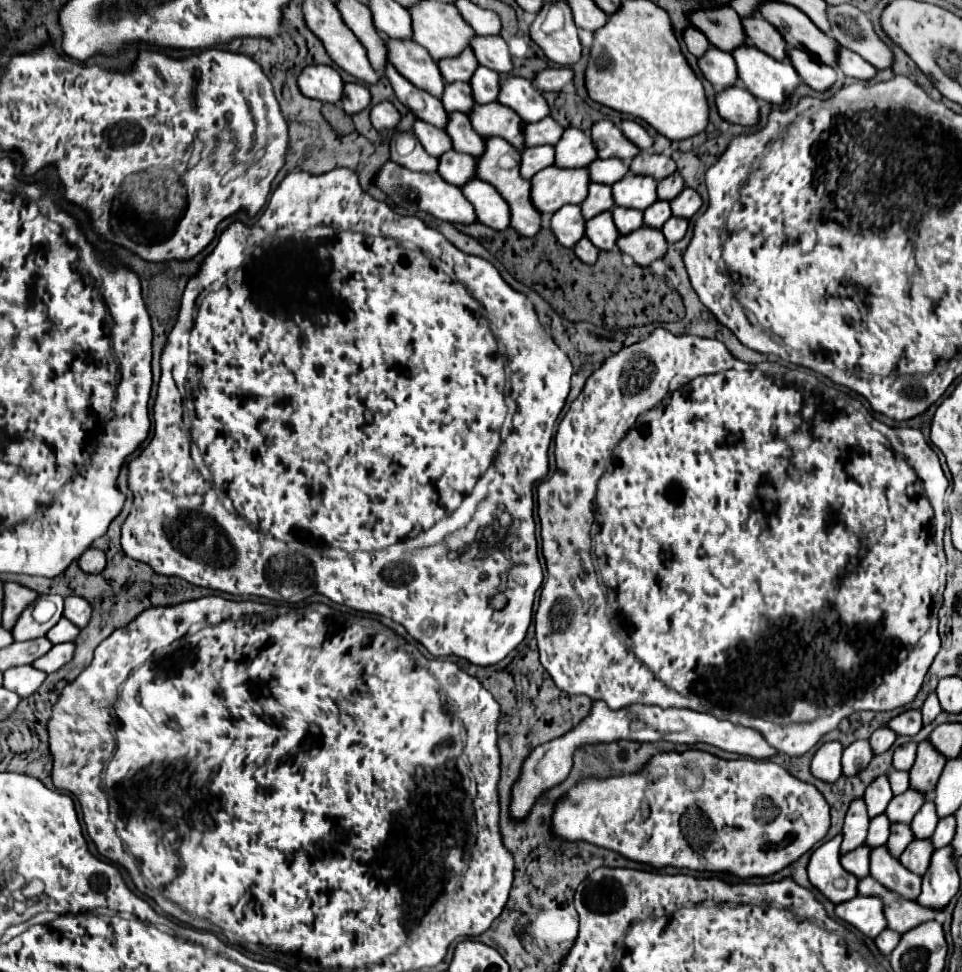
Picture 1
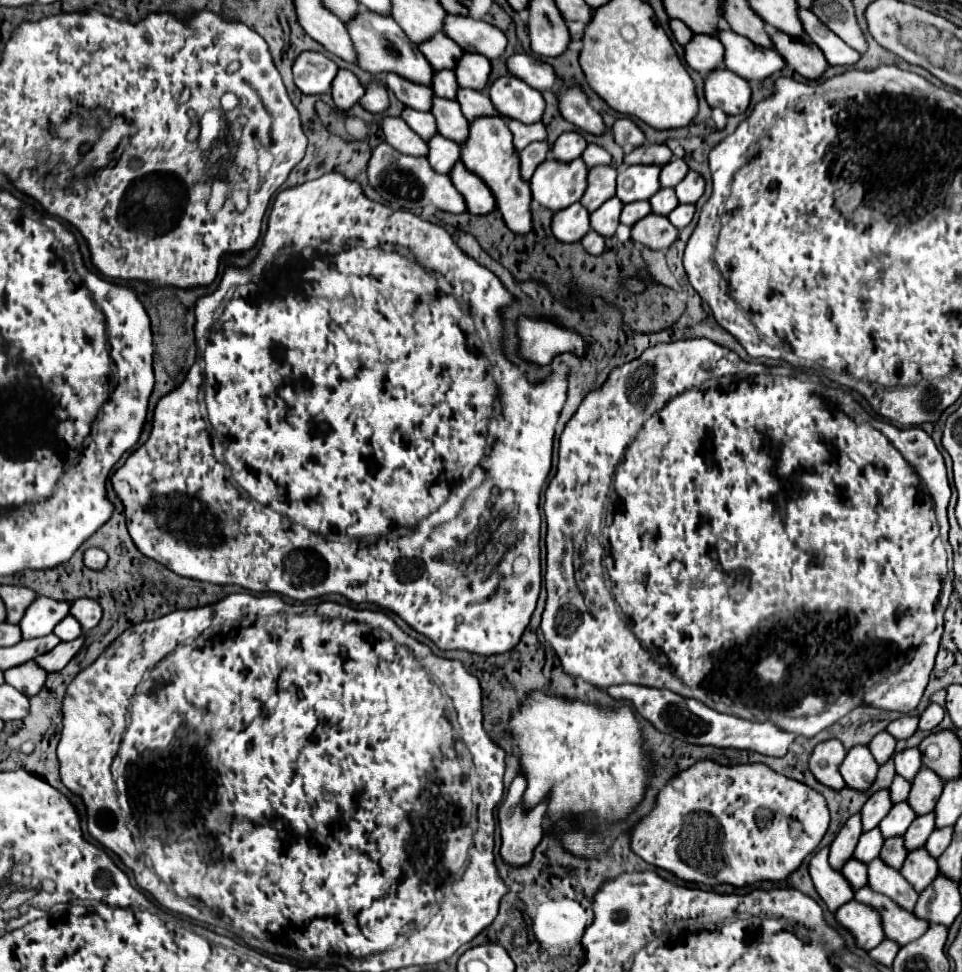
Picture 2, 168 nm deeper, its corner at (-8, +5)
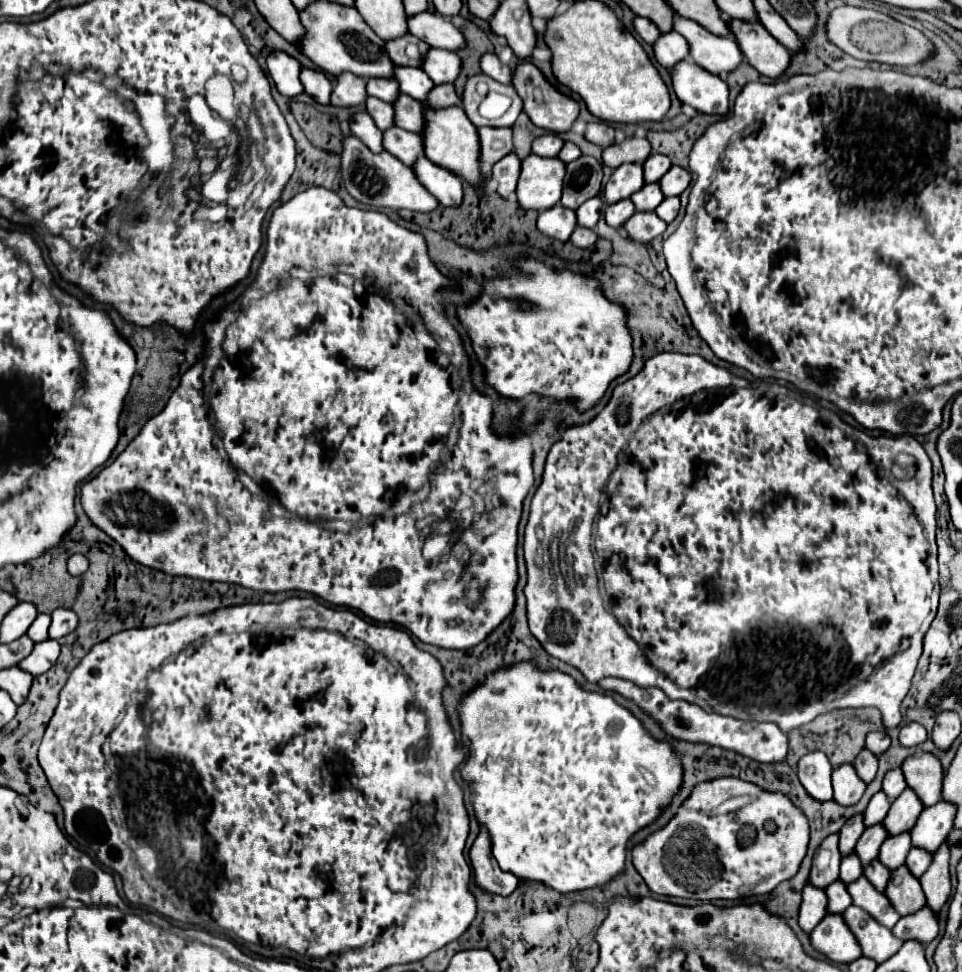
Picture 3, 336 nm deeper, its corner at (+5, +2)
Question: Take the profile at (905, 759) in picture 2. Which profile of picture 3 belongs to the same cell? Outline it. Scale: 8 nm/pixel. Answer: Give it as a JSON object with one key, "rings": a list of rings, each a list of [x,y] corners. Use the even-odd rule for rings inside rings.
{"rings":[[[900,768],[896,770],[890,770],[886,776],[884,776],[884,786],[882,786],[884,794],[890,798],[890,800],[896,800],[904,790],[906,790],[906,782],[904,782],[904,776],[900,772]]]}

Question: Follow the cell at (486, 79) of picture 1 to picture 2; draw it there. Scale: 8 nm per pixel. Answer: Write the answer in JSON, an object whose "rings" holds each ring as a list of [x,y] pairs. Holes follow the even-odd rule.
{"rings":[[[467,53],[467,57],[459,59],[455,73],[459,87],[471,87],[475,91],[483,91],[489,83],[491,61],[479,53]]]}

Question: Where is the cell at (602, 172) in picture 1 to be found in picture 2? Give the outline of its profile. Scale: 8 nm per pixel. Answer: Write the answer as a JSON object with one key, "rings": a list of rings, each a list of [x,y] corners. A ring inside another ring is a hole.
{"rings":[[[589,145],[585,151],[583,151],[583,157],[581,157],[589,167],[595,167],[595,165],[613,165],[613,157],[599,145]]]}

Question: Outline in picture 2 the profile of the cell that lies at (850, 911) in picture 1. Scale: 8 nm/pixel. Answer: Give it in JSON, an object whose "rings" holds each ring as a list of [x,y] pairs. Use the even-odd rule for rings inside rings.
{"rings":[[[853,899],[845,903],[835,915],[837,921],[855,935],[857,945],[867,951],[871,951],[875,945],[879,945],[885,939],[881,913],[877,913],[877,909],[873,909],[871,905]]]}

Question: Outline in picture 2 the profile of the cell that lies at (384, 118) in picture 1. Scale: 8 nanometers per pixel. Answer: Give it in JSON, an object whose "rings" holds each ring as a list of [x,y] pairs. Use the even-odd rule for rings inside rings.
{"rings":[[[371,83],[371,85],[367,85],[367,91],[365,91],[365,95],[361,97],[359,103],[361,103],[367,111],[371,111],[371,113],[383,113],[383,111],[387,111],[387,107],[389,107],[387,89],[381,87],[381,85],[377,85],[377,83]]]}

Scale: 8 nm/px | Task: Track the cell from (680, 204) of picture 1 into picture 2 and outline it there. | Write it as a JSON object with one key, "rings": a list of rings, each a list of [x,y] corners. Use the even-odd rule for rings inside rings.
{"rings":[[[689,171],[687,177],[677,185],[675,191],[677,191],[677,199],[681,205],[687,205],[687,203],[695,205],[701,199],[701,195],[705,193],[705,181],[699,173]]]}

